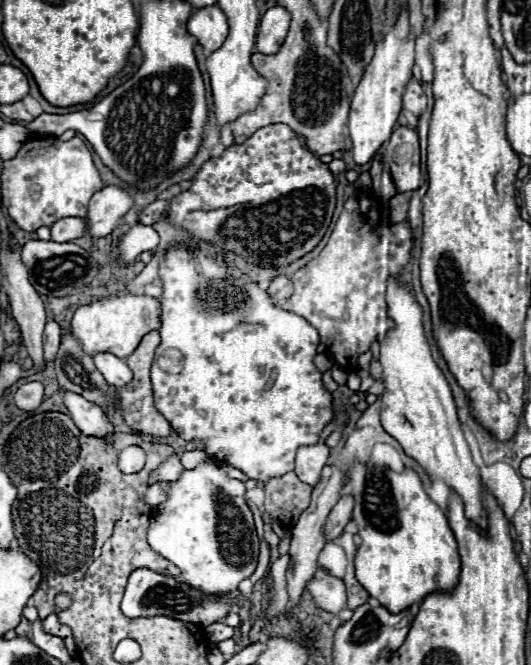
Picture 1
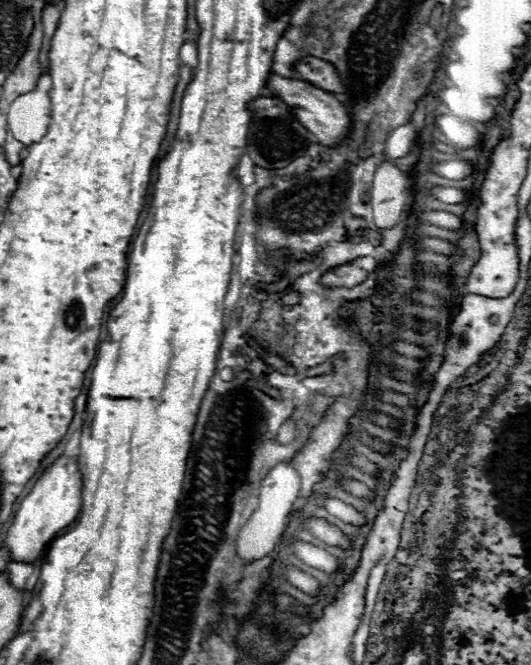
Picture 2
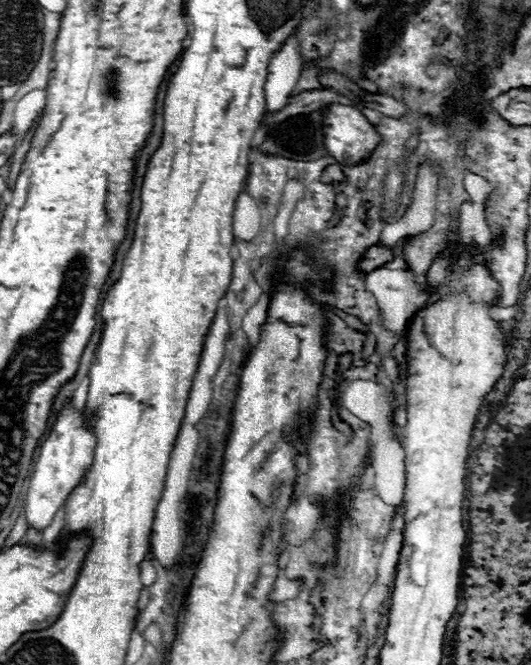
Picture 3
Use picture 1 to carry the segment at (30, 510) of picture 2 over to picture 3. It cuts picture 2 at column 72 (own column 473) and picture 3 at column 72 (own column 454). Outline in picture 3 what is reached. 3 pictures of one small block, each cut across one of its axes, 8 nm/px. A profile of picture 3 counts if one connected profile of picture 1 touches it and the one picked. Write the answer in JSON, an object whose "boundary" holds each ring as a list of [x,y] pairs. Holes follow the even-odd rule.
{"boundary":[[[68,404],[68,408],[64,408],[56,416],[50,436],[44,440],[44,444],[40,448],[40,454],[38,454],[38,460],[34,466],[34,474],[32,474],[28,490],[26,490],[24,514],[26,514],[28,526],[32,526],[36,530],[44,530],[52,524],[58,508],[66,502],[70,492],[84,482],[86,470],[92,464],[94,446],[96,446],[96,438],[94,438],[94,434],[90,434],[90,430],[86,430],[84,420],[82,420],[82,410]]]}

